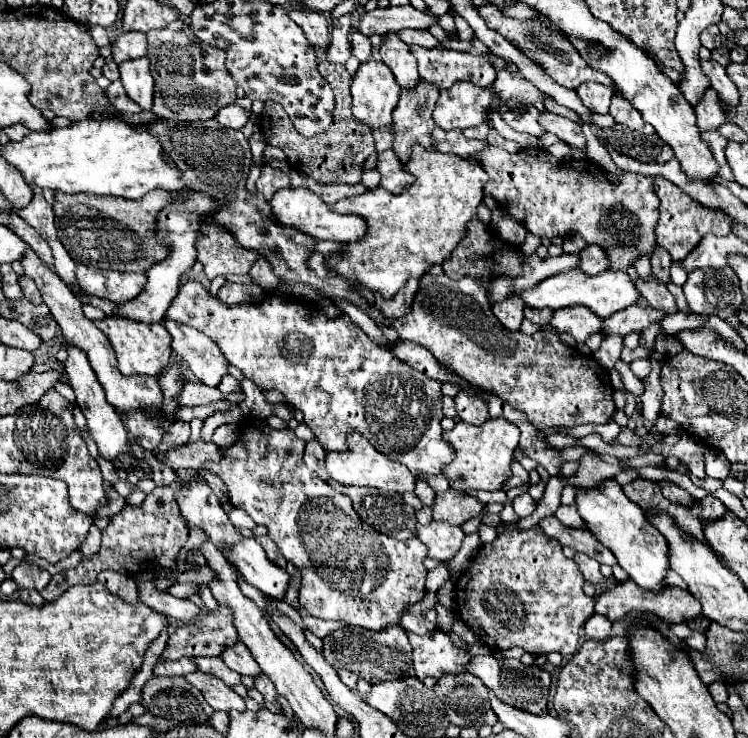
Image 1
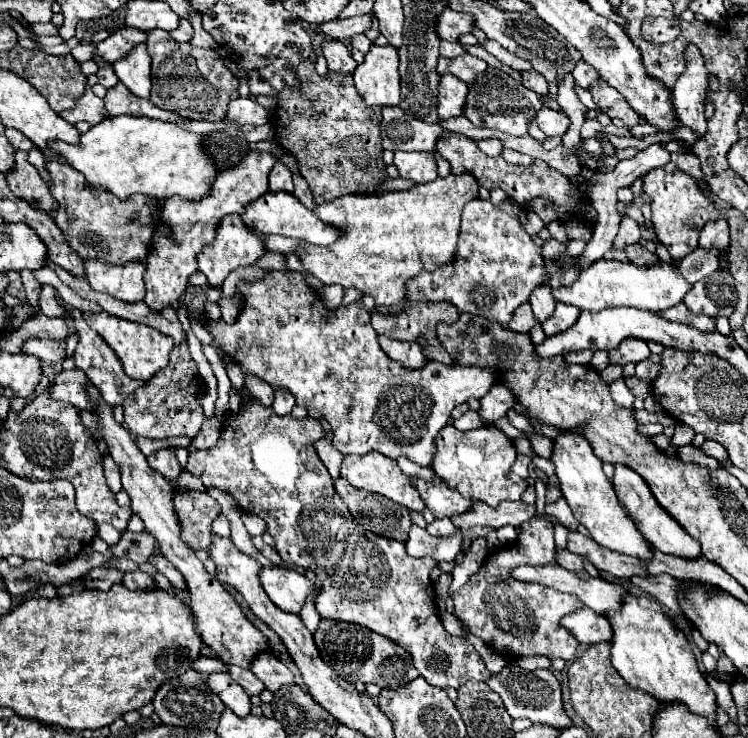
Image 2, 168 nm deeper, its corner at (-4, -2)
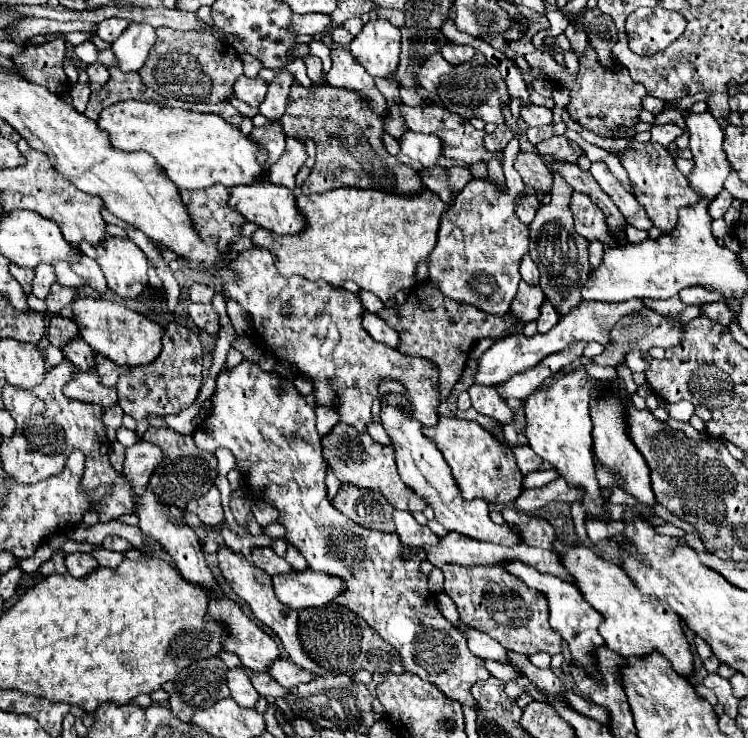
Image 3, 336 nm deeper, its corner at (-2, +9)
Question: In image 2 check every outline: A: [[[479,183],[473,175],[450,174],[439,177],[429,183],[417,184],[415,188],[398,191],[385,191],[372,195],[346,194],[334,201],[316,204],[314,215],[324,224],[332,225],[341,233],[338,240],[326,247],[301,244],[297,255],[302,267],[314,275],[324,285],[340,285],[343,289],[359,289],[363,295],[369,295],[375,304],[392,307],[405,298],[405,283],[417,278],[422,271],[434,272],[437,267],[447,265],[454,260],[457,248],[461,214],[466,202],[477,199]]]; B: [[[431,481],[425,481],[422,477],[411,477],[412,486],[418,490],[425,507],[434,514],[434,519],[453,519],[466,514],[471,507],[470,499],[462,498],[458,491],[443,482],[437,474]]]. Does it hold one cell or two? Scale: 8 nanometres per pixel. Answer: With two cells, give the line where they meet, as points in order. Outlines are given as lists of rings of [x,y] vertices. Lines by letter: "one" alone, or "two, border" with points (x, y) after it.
A: one
B: one

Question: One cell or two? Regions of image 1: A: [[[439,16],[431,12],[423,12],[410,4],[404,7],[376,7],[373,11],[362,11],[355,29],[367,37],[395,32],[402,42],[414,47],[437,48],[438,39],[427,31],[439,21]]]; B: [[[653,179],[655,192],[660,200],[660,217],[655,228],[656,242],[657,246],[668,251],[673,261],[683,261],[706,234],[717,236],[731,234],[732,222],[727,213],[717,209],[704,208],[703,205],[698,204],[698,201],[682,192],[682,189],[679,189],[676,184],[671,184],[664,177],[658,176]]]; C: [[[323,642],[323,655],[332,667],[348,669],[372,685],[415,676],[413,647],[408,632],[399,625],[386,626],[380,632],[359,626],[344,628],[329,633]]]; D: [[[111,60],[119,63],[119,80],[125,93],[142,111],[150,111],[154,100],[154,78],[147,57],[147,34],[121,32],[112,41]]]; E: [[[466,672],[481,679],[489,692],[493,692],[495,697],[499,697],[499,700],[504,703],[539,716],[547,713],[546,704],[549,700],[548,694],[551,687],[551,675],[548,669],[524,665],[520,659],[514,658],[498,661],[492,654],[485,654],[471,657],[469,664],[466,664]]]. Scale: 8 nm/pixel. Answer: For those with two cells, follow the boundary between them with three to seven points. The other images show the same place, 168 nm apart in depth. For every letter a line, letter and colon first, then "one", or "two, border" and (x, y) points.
A: two, border (426, 30), (424, 28), (403, 27), (395, 32)
B: one
C: one
D: two, border (146, 56), (125, 60), (119, 64)
E: one

